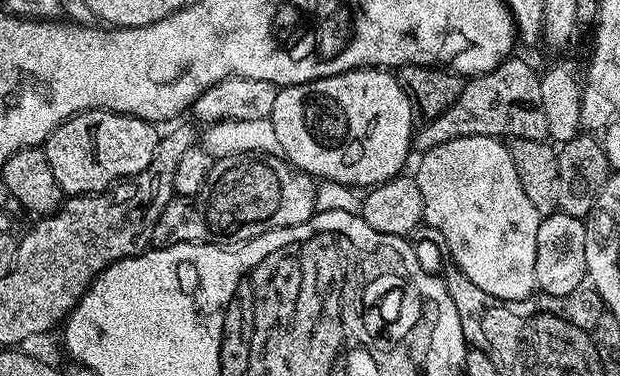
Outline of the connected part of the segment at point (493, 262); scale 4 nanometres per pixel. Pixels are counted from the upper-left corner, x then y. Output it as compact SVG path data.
M469 136L435 146L420 158L423 159L419 162L419 171L414 171L413 176L421 188L423 222L441 232L442 245L451 253L448 254L450 261L455 262L481 292L489 292L489 296L503 302L525 300L536 293L537 228L541 216L533 200L525 196L525 188L521 188L521 176L517 176L510 149L498 138Z

